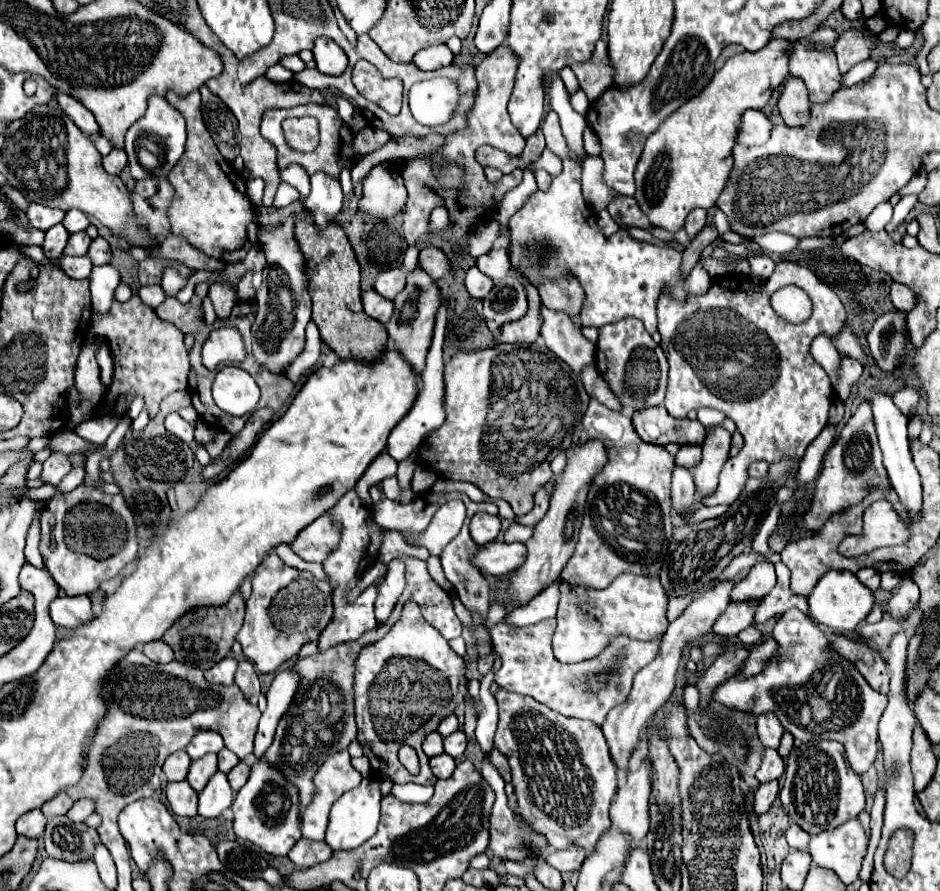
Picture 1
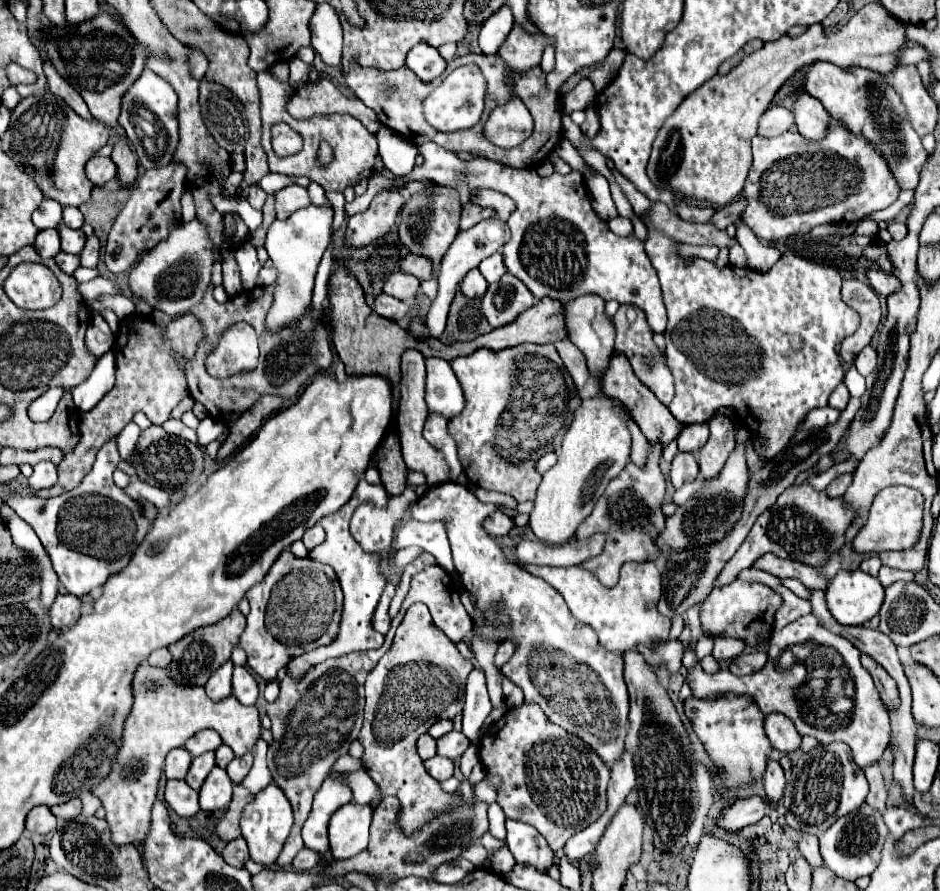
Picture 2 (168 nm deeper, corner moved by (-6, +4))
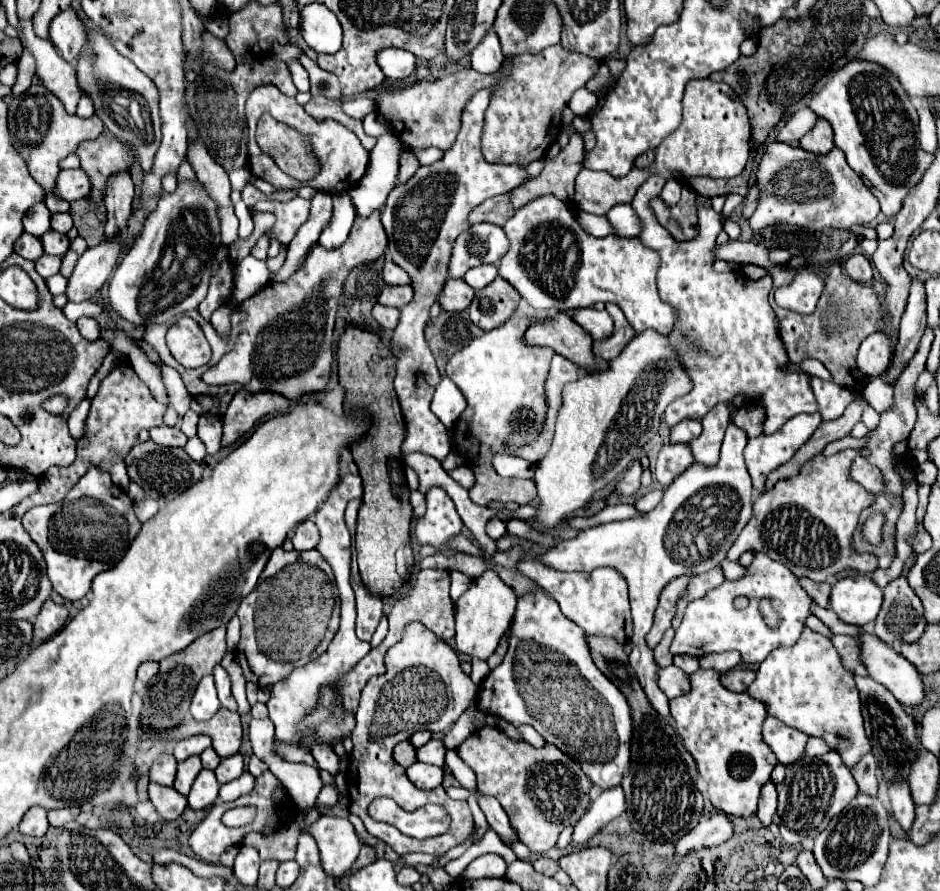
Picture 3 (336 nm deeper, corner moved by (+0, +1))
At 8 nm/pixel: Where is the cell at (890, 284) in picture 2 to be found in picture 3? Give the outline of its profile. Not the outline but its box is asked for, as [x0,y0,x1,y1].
[844,254,874,284]

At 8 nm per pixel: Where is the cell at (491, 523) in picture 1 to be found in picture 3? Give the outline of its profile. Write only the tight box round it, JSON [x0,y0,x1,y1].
[486,518,506,540]

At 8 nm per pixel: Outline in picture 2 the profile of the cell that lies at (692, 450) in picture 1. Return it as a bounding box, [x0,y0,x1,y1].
[676,423,708,453]

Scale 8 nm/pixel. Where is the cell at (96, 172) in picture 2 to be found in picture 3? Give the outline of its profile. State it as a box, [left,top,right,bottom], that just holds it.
[56,168,92,202]

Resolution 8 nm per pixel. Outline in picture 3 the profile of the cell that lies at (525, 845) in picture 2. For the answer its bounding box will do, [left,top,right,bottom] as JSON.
[478,794,518,846]

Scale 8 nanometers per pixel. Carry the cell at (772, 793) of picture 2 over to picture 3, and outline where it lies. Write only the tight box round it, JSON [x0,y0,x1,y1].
[756,780,776,826]

